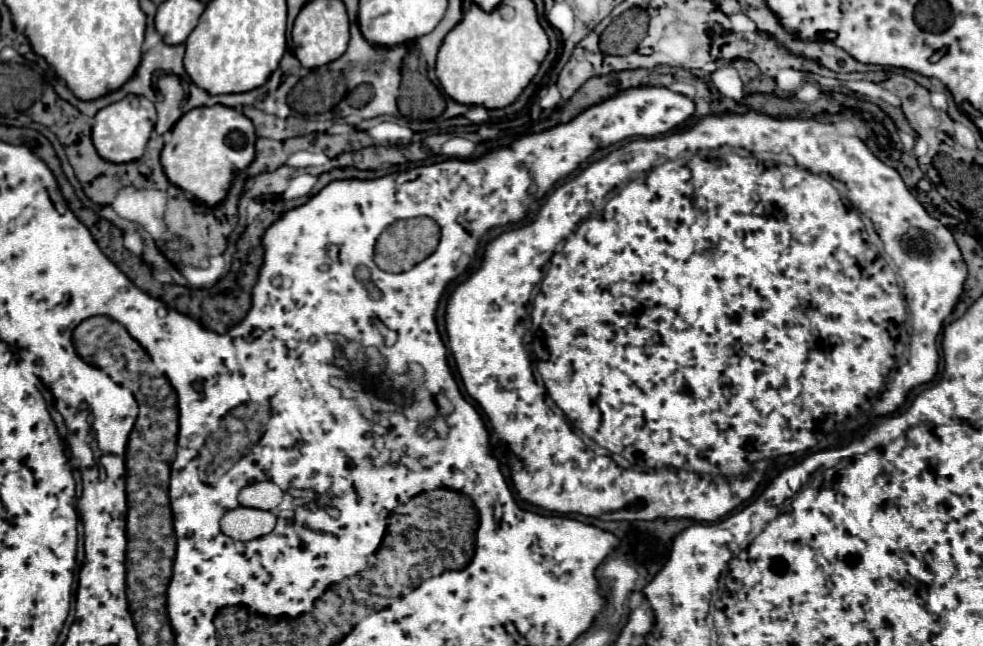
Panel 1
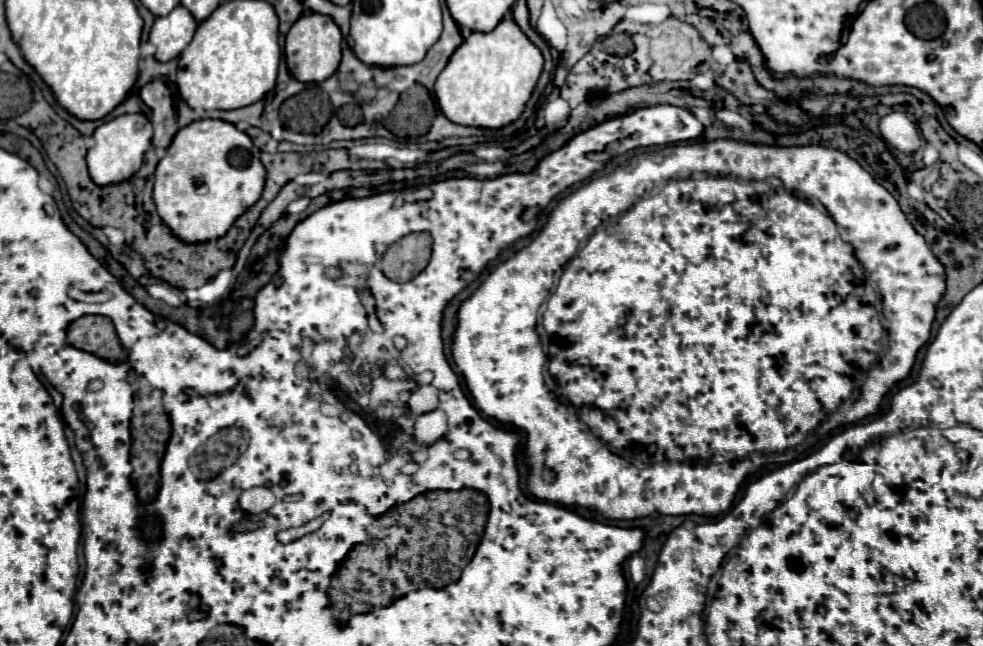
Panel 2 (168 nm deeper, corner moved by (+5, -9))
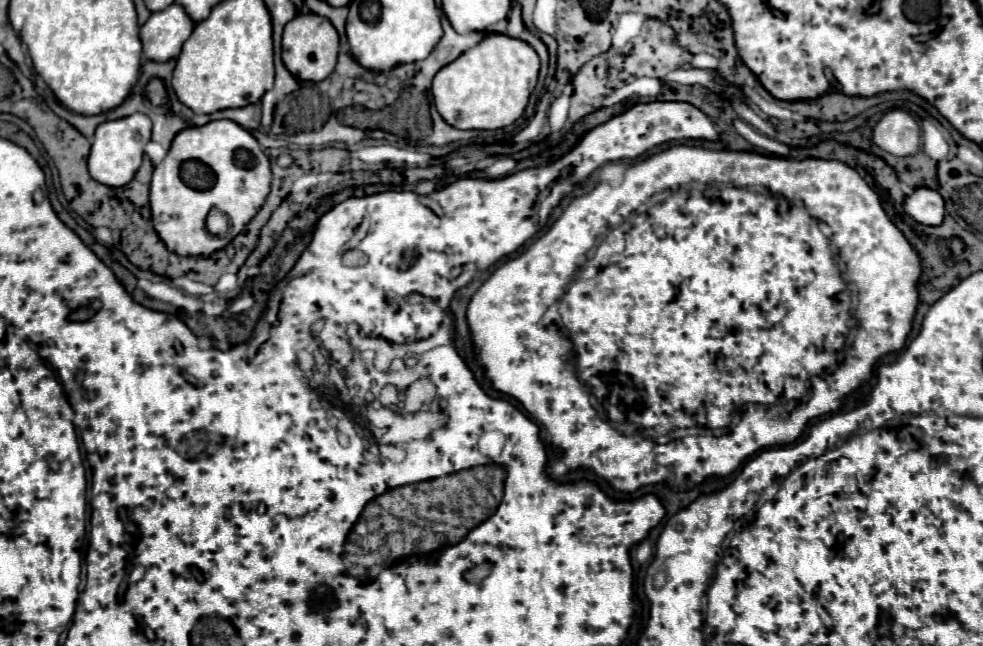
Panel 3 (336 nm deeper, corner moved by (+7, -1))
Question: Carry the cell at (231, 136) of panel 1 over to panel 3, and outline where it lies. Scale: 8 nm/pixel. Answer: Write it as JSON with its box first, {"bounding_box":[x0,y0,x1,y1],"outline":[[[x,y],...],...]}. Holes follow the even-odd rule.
{"bounding_box":[150,120,270,256],"outline":[[[212,120],[204,126],[190,126],[180,130],[176,138],[172,140],[172,146],[166,154],[166,158],[154,168],[152,174],[152,186],[150,186],[150,206],[152,206],[152,222],[158,232],[158,236],[164,240],[168,250],[184,256],[200,256],[200,254],[212,254],[220,250],[220,246],[226,246],[240,230],[244,224],[252,220],[256,210],[264,204],[264,198],[268,196],[270,190],[270,160],[264,154],[262,146],[258,140],[240,124],[232,120]],[[212,208],[218,208],[224,212],[230,220],[230,228],[226,234],[210,234],[206,230],[206,216]]]}

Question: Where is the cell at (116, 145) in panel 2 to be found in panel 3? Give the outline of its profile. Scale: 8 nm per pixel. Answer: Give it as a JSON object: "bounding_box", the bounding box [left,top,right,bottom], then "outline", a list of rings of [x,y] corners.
{"bounding_box":[88,114,152,186],"outline":[[[132,114],[132,116],[124,116],[118,120],[110,120],[110,122],[102,122],[96,128],[94,134],[94,142],[90,148],[90,156],[88,156],[88,172],[90,176],[106,186],[124,186],[124,182],[132,180],[132,174],[136,174],[136,170],[140,168],[142,162],[142,148],[144,144],[150,140],[150,130],[152,130],[152,122],[146,114]]]}

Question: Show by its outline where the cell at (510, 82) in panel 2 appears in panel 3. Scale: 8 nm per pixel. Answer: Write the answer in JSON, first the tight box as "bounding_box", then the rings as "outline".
{"bounding_box":[432,34,540,130],"outline":[[[490,34],[482,38],[478,44],[464,50],[454,62],[438,70],[432,82],[432,96],[434,96],[436,110],[450,126],[462,130],[496,130],[496,128],[510,126],[514,120],[522,116],[530,92],[538,82],[538,70],[540,70],[540,58],[528,42],[512,38],[508,34]]]}

